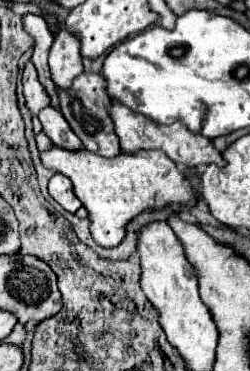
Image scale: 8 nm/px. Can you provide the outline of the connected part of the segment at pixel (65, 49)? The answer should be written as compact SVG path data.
M59 30L49 52L49 68L53 82L61 88L69 88L73 78L83 72L83 56L79 54L79 38Z

